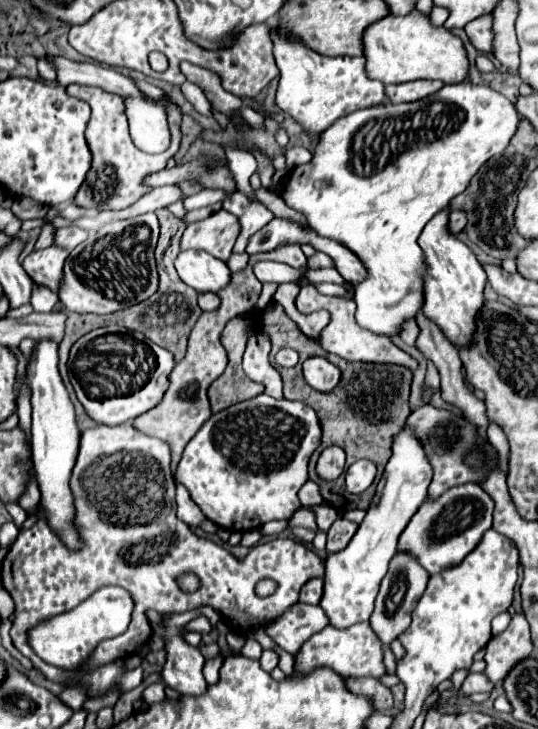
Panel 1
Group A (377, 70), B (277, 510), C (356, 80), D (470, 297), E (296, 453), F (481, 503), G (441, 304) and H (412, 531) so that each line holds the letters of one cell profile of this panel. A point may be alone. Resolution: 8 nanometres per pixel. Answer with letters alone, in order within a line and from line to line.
A
B E
C
D G
F H

